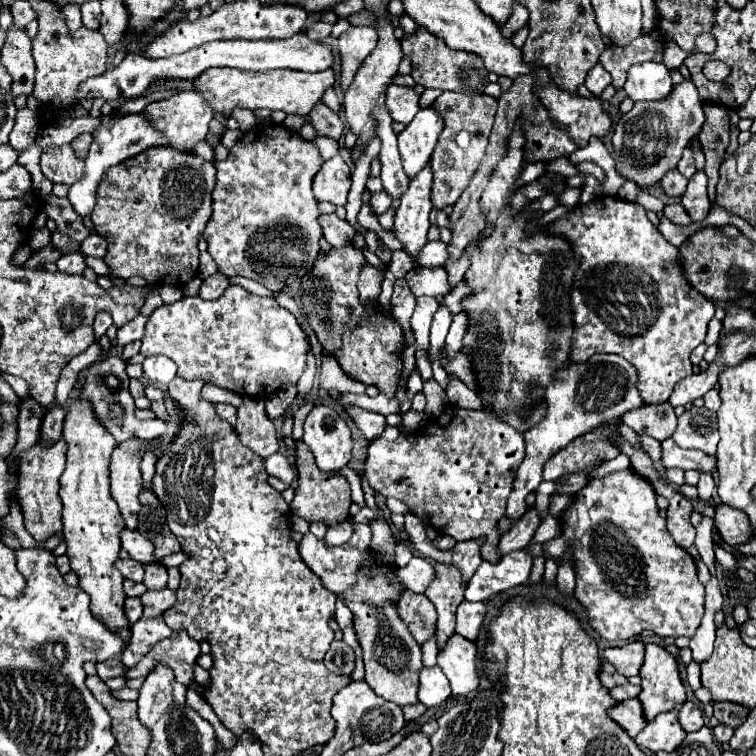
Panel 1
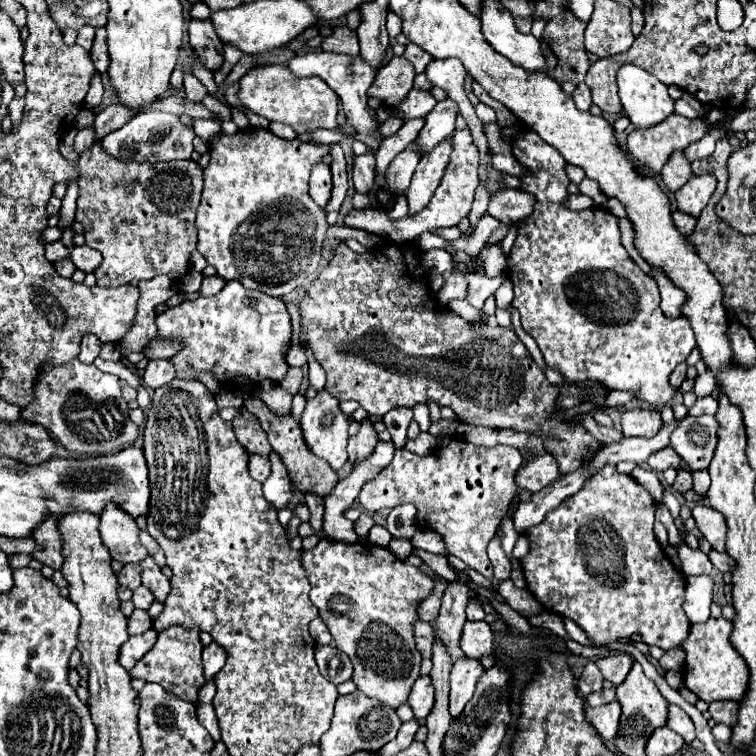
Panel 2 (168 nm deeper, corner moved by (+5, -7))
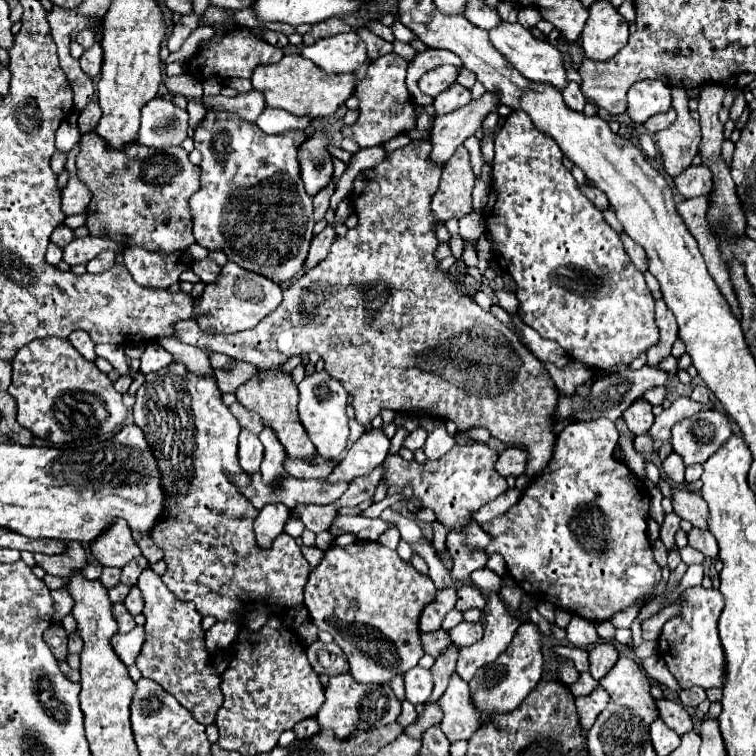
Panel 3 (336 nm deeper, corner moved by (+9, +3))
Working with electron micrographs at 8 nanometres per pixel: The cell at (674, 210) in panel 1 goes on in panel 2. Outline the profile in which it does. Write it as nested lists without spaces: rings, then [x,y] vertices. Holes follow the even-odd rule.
[[[673,212],[673,222],[675,222],[675,226],[677,226],[677,230],[683,234],[683,236],[687,236],[689,232],[693,232],[693,228],[695,228],[695,218],[693,216],[689,216],[689,214],[685,214],[685,212]]]

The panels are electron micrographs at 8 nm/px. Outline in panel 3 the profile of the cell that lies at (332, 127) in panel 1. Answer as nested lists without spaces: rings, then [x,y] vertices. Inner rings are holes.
[[[329,182],[329,186],[327,186],[325,190],[321,190],[321,192],[313,198],[313,218],[315,218],[315,222],[319,222],[319,220],[325,216],[327,208],[329,208],[329,198],[331,198],[333,190],[335,190],[335,186],[333,186],[333,182]]]

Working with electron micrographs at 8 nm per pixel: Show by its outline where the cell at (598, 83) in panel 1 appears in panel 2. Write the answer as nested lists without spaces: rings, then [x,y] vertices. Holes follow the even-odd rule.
[[[579,84],[577,86],[577,90],[575,90],[575,94],[573,94],[573,100],[575,100],[575,104],[581,108],[581,110],[589,110],[591,108],[591,90],[589,90],[589,86],[587,84]]]

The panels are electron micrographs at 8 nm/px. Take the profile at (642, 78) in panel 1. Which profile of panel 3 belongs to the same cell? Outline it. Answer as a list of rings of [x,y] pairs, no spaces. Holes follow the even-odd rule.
[[[643,80],[631,86],[629,90],[629,108],[631,120],[645,124],[651,116],[667,112],[671,108],[671,88],[661,80]]]

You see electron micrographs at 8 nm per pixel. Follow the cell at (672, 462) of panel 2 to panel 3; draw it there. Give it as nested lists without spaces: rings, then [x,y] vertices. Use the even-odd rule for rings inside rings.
[[[647,435],[634,436],[633,446],[637,452],[642,454],[654,452],[653,442]]]

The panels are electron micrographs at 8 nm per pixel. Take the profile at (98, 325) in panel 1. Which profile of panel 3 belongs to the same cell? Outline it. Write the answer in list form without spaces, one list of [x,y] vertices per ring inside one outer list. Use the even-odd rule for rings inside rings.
[[[77,330],[77,332],[71,332],[69,334],[69,342],[73,344],[73,348],[89,362],[95,362],[95,344],[93,340],[89,338],[89,334],[85,334],[83,330]]]

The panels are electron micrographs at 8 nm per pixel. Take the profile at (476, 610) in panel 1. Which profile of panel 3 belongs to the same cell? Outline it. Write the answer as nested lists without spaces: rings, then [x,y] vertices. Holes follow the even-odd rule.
[[[461,622],[457,624],[453,630],[449,630],[449,636],[453,638],[453,642],[463,648],[463,646],[471,646],[475,642],[481,640],[481,634],[483,634],[483,626],[481,622]]]

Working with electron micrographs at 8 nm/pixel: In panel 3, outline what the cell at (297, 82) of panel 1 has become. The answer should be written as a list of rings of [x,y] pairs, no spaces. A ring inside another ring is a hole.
[[[287,54],[279,62],[269,66],[257,66],[251,76],[253,88],[265,94],[265,102],[271,108],[287,110],[293,116],[333,116],[333,112],[353,94],[357,82],[355,74],[325,74],[317,64],[305,60],[299,54]]]

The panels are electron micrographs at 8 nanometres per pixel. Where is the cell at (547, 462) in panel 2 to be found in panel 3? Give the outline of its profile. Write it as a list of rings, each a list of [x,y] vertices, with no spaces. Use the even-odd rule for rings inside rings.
[[[507,448],[499,454],[497,462],[495,462],[495,470],[503,476],[521,476],[525,472],[525,462],[527,462],[527,454],[519,448]]]

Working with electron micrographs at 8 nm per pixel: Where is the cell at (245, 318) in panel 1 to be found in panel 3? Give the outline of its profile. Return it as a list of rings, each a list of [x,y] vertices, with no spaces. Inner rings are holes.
[[[227,262],[213,284],[205,286],[203,296],[193,306],[193,318],[199,328],[211,334],[233,334],[253,328],[261,318],[271,314],[281,302],[281,286],[261,274],[243,270],[235,262]]]

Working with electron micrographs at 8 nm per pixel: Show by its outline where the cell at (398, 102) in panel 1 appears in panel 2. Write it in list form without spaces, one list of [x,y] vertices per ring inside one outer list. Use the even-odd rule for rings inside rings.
[[[411,90],[407,94],[407,98],[397,106],[397,108],[389,108],[389,112],[401,120],[409,120],[409,118],[423,118],[425,114],[431,112],[431,108],[437,104],[437,100],[423,90]]]

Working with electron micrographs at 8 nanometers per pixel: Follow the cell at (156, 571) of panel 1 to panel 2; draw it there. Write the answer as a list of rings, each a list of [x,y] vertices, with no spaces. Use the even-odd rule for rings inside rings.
[[[139,586],[135,592],[133,592],[133,604],[135,608],[141,608],[141,610],[149,610],[149,606],[153,604],[153,592],[147,588],[147,586]]]

